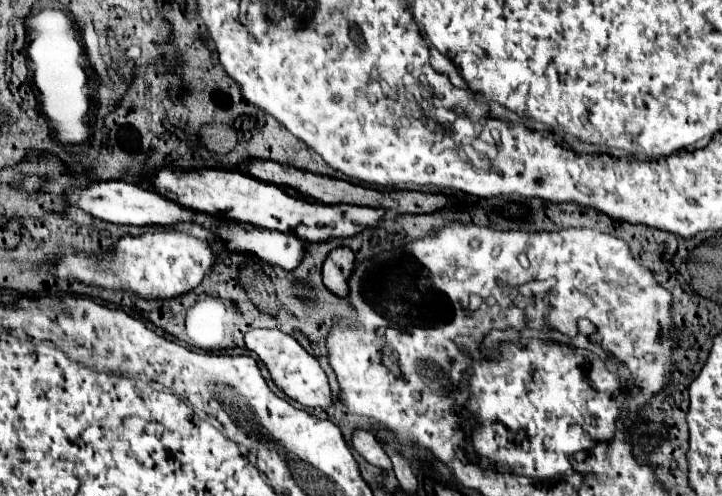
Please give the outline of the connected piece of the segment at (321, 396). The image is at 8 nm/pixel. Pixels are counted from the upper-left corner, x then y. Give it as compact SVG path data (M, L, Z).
M253 329L245 333L245 345L265 363L277 387L283 389L291 399L307 407L327 407L331 403L331 391L325 371L321 369L317 359L311 357L291 335L285 335L277 329Z

